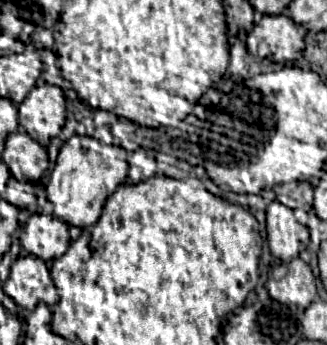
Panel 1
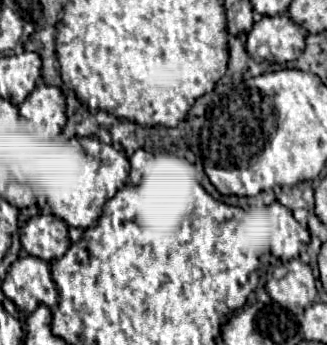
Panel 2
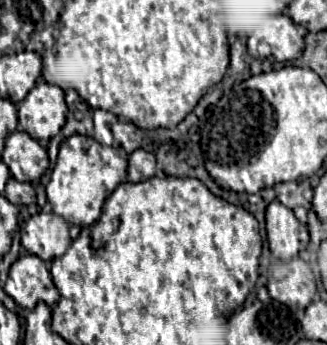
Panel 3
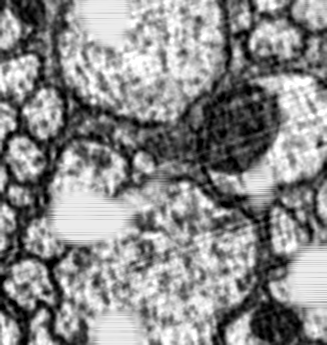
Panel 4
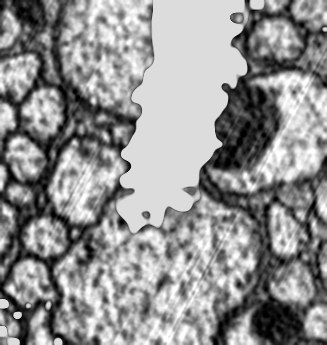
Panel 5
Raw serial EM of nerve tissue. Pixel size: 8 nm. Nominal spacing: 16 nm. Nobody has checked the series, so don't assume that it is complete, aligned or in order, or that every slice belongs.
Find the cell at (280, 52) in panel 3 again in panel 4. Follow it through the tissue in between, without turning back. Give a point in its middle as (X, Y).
(279, 33)

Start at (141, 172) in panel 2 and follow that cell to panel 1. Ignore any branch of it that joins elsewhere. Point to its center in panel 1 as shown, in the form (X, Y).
(143, 165)

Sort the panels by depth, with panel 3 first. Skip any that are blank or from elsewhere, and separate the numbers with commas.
3, 1, 5, 2, 4

